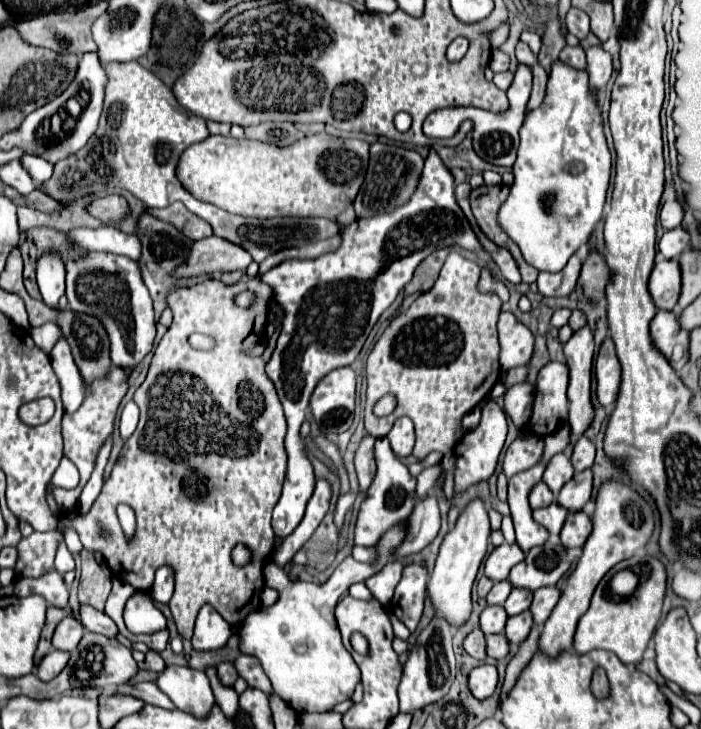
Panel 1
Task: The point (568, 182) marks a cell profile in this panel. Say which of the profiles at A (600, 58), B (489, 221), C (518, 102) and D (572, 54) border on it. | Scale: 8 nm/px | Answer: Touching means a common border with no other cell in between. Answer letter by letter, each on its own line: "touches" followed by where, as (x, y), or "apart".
A: touches (590, 82)
B: touches (510, 236)
C: touches (519, 140)
D: touches (570, 64)

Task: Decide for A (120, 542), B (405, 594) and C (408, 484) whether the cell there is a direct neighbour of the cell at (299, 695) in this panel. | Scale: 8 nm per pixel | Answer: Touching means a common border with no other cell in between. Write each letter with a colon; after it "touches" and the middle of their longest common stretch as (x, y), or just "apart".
A: touches (247, 615)
B: apart
C: touches (389, 531)

